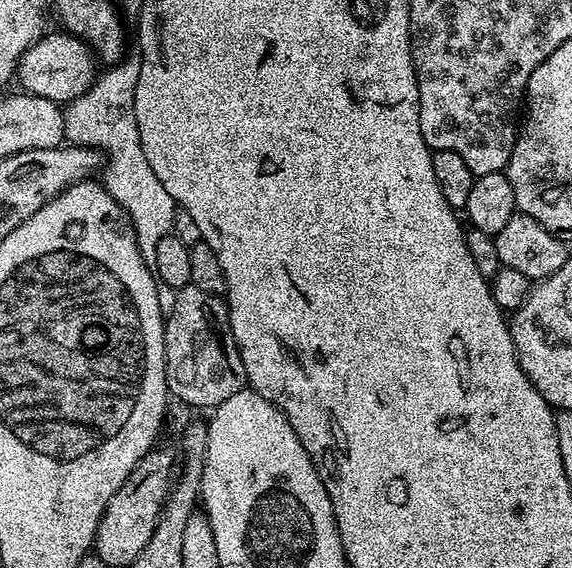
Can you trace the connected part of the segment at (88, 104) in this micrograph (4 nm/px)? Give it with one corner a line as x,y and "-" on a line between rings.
126,56
116,65
106,68
83,95
68,102
63,109
65,141
82,146
98,145
109,156
103,184
105,190
123,207
131,219
137,246
143,251
159,247
159,239
173,233
173,220
179,208
167,195
167,187
159,183
139,139
139,123
135,123
135,83
139,83
141,58

